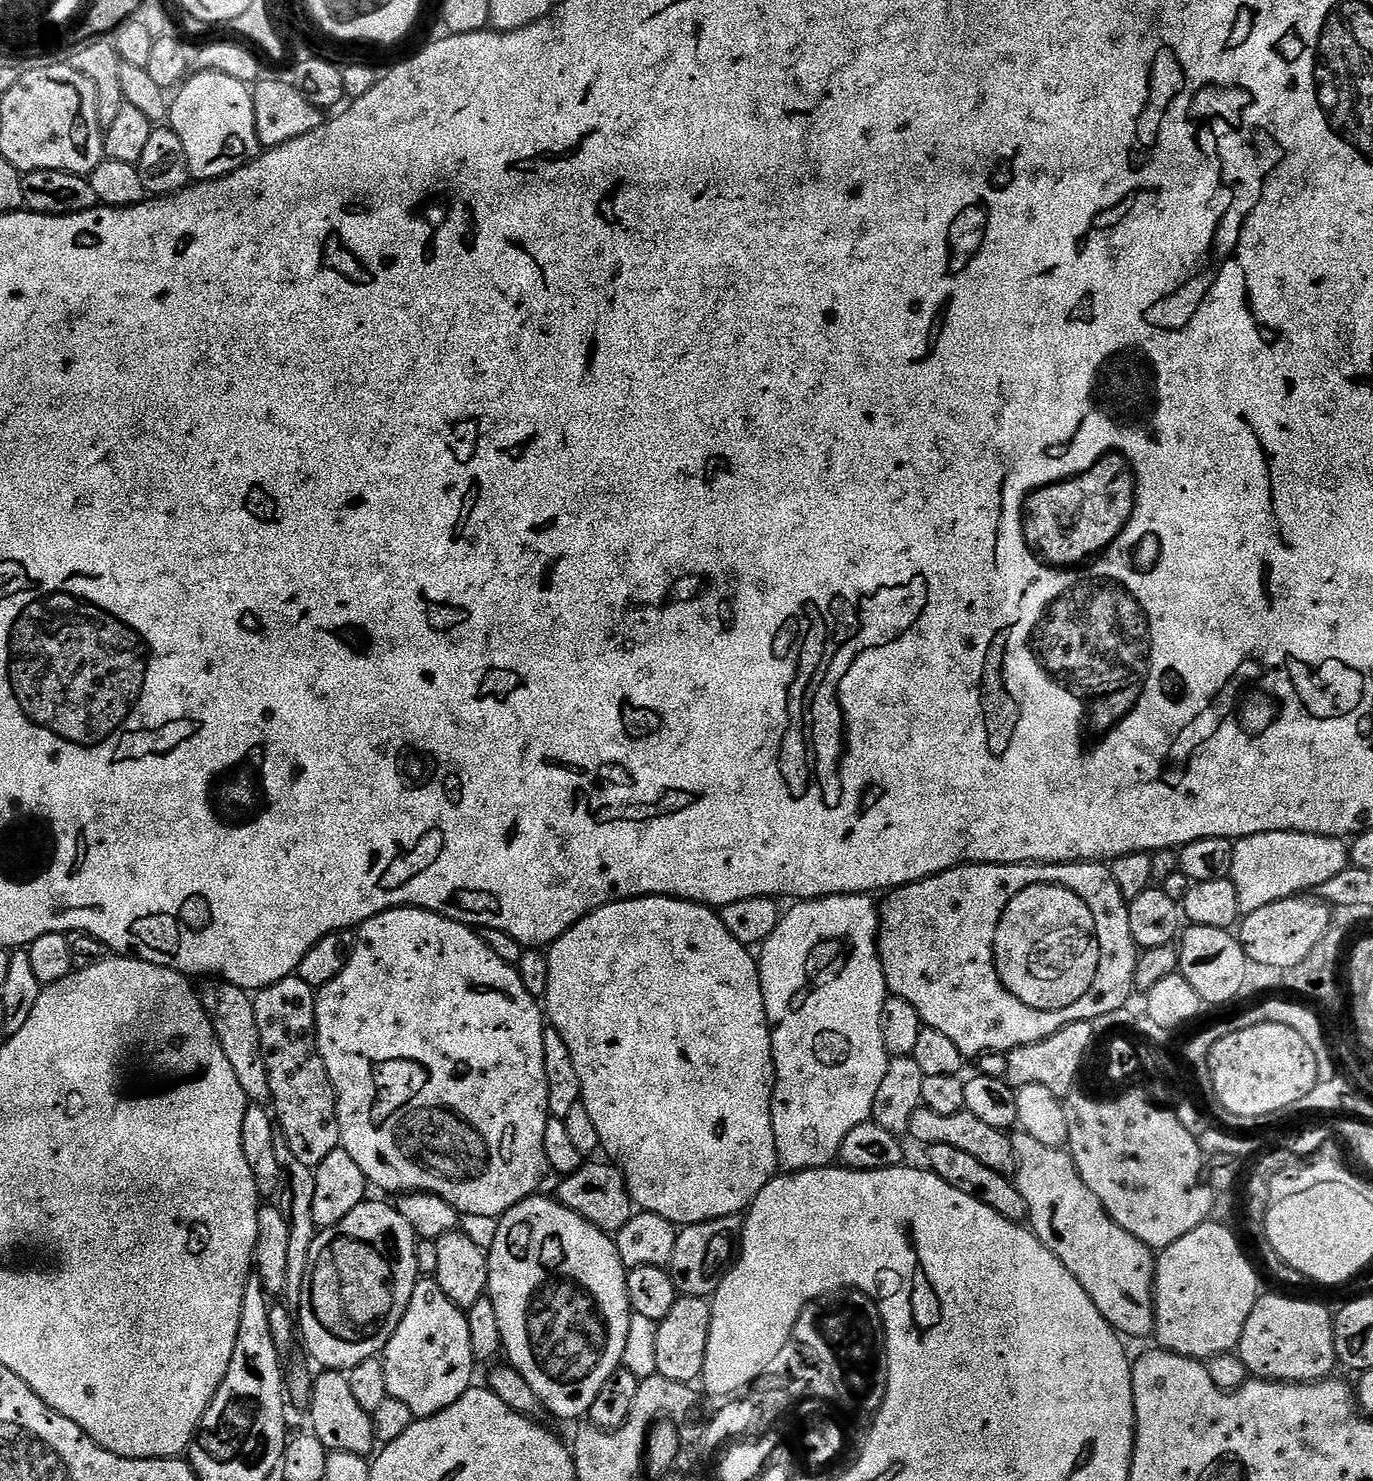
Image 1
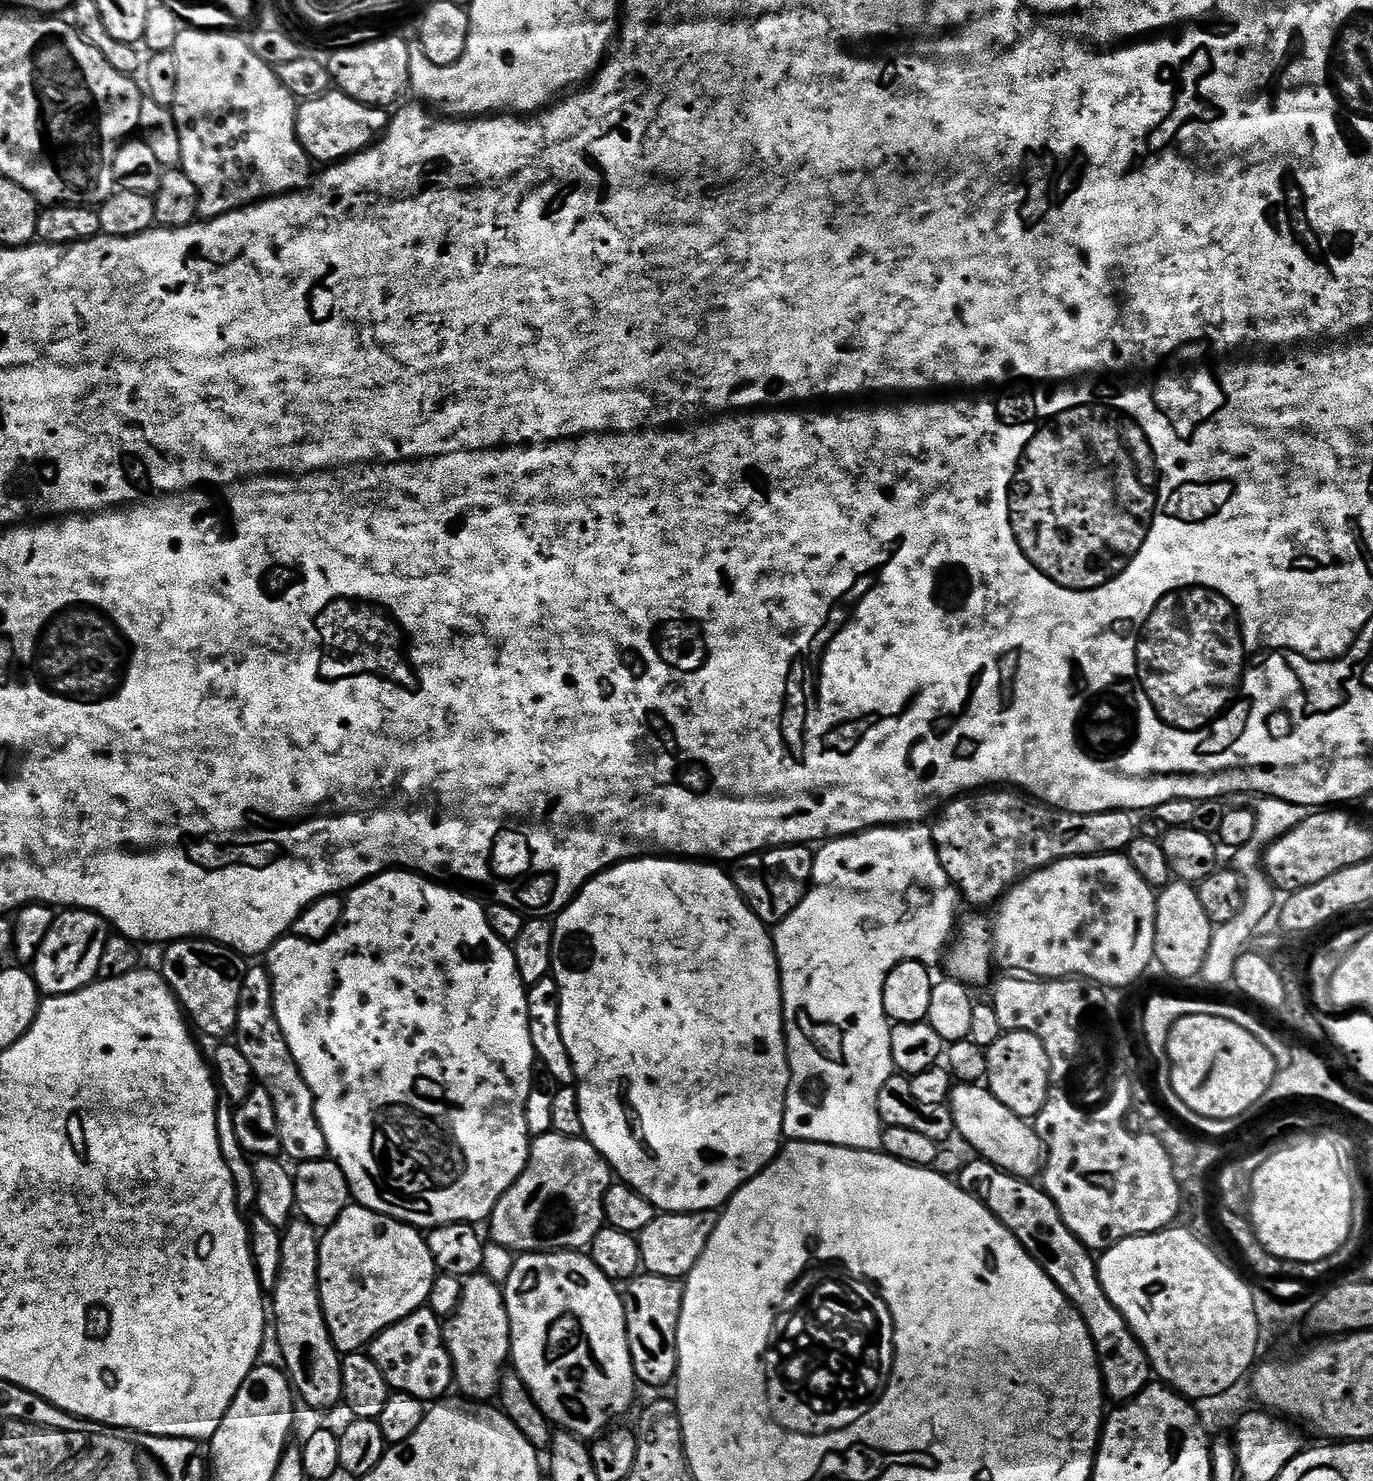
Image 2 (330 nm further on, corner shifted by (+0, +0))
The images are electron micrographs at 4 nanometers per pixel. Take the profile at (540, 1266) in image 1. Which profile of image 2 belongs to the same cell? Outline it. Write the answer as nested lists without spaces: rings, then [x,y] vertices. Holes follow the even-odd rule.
[[[580,1250],[530,1252],[516,1256],[514,1270],[502,1285],[512,1335],[511,1367],[529,1389],[550,1425],[592,1442],[609,1431],[636,1400],[638,1381],[626,1334],[624,1297],[617,1285],[598,1270],[591,1255]]]

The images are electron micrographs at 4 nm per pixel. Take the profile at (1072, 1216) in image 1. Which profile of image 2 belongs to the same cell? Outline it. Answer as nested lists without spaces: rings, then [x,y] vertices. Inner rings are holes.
[[[957,1083],[952,1089],[950,1107],[958,1136],[961,1136],[976,1151],[973,1153],[979,1159],[988,1160],[994,1166],[998,1166],[1023,1180],[1035,1181],[1043,1173],[1046,1153],[1044,1142],[1036,1133],[1035,1127],[1018,1114],[1014,1114],[1014,1110],[1006,1110],[1006,1106],[1002,1106],[1002,1102],[998,1102],[998,1098],[994,1098],[994,1094],[988,1091],[987,1087],[980,1084]]]

